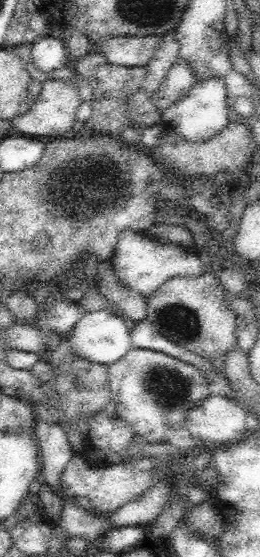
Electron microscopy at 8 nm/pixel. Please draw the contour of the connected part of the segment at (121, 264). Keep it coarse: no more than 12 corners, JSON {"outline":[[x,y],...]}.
{"outline":[[127,229],[110,260],[119,282],[145,297],[199,257]]}

